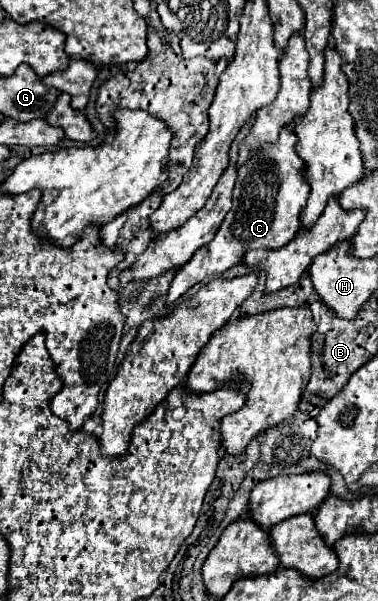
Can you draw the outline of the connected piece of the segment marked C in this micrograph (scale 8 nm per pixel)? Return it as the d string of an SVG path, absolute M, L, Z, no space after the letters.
M284 127L278 141L264 145L260 153L252 153L252 157L238 167L230 213L222 221L220 231L216 231L216 237L204 245L204 249L198 249L188 265L176 271L168 299L178 299L196 283L224 273L240 263L250 249L280 249L290 243L302 227L300 211L306 205L308 193L308 183L304 183L304 163L296 153L296 135L290 127Z

